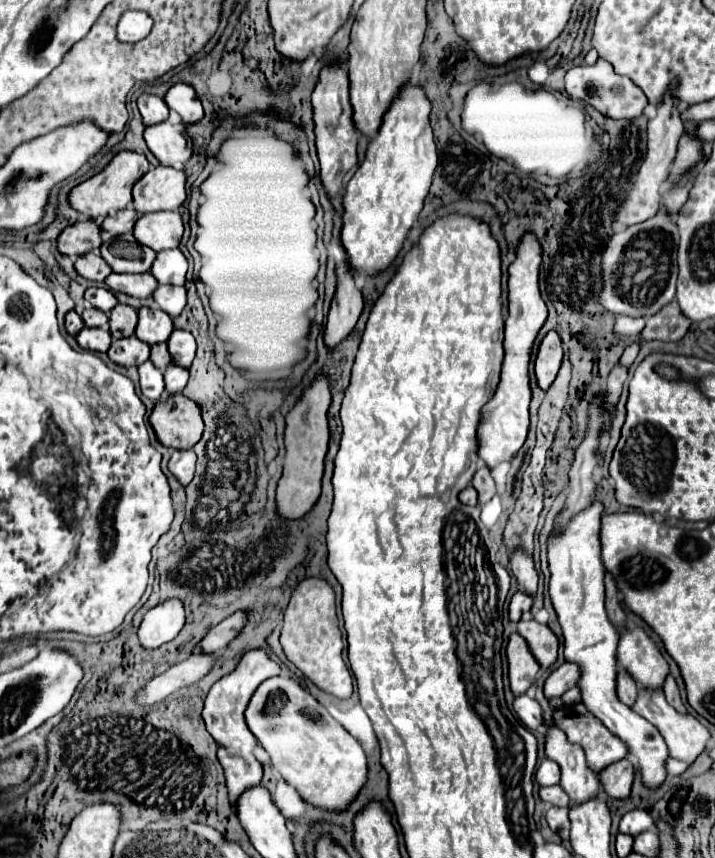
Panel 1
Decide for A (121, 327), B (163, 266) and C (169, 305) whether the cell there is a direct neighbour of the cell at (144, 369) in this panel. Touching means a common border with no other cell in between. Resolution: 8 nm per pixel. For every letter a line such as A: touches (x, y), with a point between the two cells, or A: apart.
A: apart
B: apart
C: apart

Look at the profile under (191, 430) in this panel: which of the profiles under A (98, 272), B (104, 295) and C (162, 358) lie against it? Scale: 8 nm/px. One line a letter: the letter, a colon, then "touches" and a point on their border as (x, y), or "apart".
A: apart
B: apart
C: apart

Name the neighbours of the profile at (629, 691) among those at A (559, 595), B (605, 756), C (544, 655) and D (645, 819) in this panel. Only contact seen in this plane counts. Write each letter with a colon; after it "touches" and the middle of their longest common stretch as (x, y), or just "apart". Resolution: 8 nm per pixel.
A: touches (616, 693)
B: apart
C: apart
D: apart

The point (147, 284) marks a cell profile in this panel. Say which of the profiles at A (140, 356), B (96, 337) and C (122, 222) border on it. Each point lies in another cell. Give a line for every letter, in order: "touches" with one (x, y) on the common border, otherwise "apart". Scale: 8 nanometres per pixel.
A: apart
B: apart
C: apart

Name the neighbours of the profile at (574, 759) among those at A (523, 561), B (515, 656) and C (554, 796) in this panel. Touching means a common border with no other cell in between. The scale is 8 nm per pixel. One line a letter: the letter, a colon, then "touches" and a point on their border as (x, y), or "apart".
A: apart
B: apart
C: touches (565, 792)

